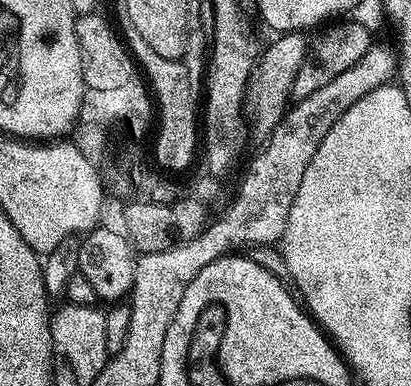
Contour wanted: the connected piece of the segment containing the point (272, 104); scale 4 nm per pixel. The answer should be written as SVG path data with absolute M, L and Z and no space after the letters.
M287 32L273 37L274 41L266 49L257 53L254 68L246 83L244 97L244 116L248 121L248 128L255 132L259 138L265 138L276 130L276 126L286 113L291 103L290 91L292 82L296 82L296 74L306 60L308 40L305 35L297 32Z

